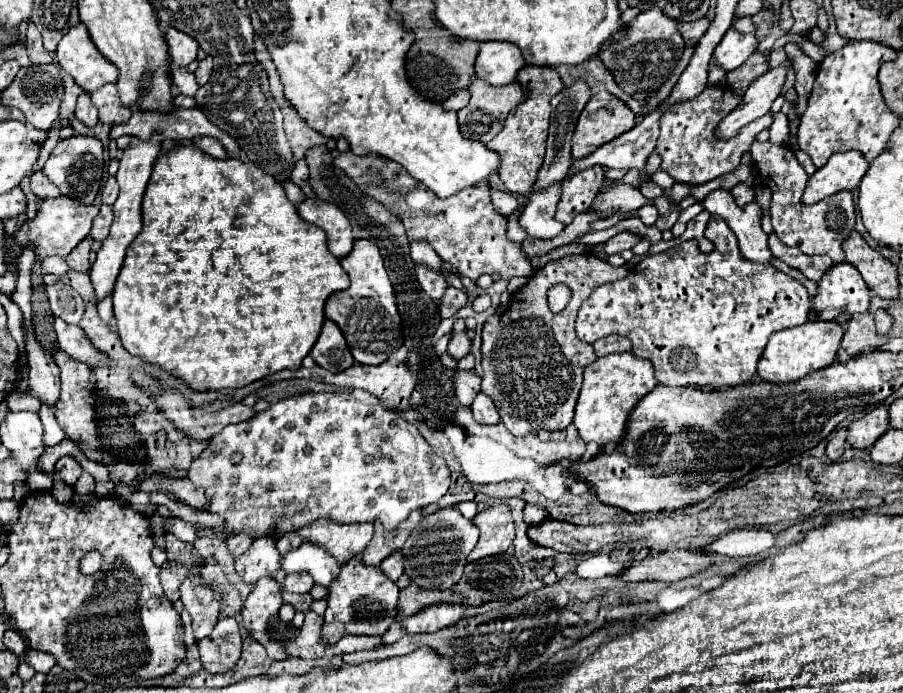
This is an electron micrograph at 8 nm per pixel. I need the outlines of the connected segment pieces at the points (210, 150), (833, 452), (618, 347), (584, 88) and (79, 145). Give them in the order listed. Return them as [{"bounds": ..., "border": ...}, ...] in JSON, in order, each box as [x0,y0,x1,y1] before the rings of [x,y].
[{"bounds":[192,136,228,160],"border":[[[194,136],[192,142],[194,142],[194,146],[198,146],[202,152],[210,154],[212,158],[218,158],[218,160],[226,160],[228,158],[224,146],[218,140],[210,138],[210,136]]]},{"bounds":[826,428,846,462],"border":[[[838,428],[838,430],[830,436],[830,440],[828,440],[828,444],[826,444],[826,456],[828,456],[832,462],[836,462],[836,460],[844,454],[844,442],[846,442],[846,430],[844,430],[844,428]]]},{"bounds":[594,334,630,356],"border":[[[616,334],[604,336],[594,342],[594,352],[596,352],[596,356],[606,356],[606,354],[614,354],[614,352],[630,352],[630,340],[616,336]]]},{"bounds":[532,82,590,192],"border":[[[576,82],[572,86],[566,86],[562,92],[558,92],[552,98],[552,118],[550,118],[550,134],[548,134],[548,146],[546,146],[546,154],[544,154],[544,164],[538,170],[538,178],[532,186],[532,192],[540,192],[550,188],[552,184],[564,180],[564,176],[570,170],[572,164],[572,156],[570,156],[570,140],[578,122],[578,116],[582,112],[582,108],[586,106],[586,102],[590,100],[590,86],[586,82]]]},{"bounds":[42,134,106,204],"border":[[[80,134],[60,140],[58,146],[52,150],[50,158],[46,160],[46,166],[42,168],[46,178],[52,184],[56,184],[60,194],[72,200],[78,200],[82,204],[94,202],[101,188],[104,170],[106,170],[106,165],[102,156],[102,142],[94,136],[80,136]]]}]

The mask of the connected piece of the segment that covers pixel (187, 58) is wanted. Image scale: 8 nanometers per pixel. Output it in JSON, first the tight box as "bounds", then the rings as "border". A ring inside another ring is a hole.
{"bounds":[166,28,198,66],"border":[[[170,28],[166,32],[166,42],[170,48],[170,58],[176,66],[188,66],[196,58],[198,42],[188,34],[182,34],[176,28]]]}

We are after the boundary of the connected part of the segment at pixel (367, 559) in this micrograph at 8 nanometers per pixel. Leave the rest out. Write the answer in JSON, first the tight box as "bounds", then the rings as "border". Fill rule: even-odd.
{"bounds":[362,536,408,566],"border":[[[374,536],[362,554],[362,564],[380,566],[386,556],[400,550],[408,536]]]}

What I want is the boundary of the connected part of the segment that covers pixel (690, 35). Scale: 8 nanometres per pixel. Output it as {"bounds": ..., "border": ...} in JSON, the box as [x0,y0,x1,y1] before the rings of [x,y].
{"bounds":[678,18,710,42],"border":[[[700,18],[700,20],[696,20],[696,22],[680,22],[678,24],[678,30],[680,30],[680,34],[684,36],[684,40],[688,42],[698,42],[700,38],[702,38],[702,34],[706,32],[706,28],[710,26],[710,20],[706,20],[706,18]]]}

